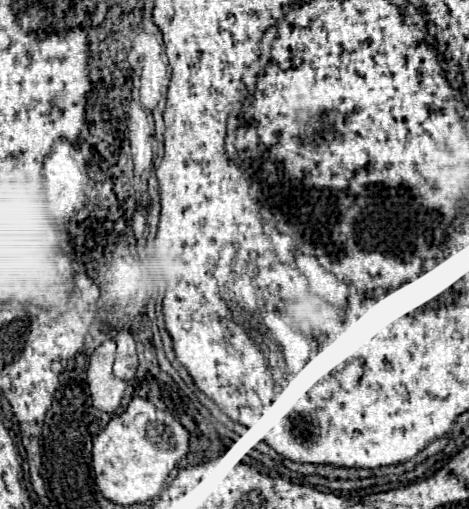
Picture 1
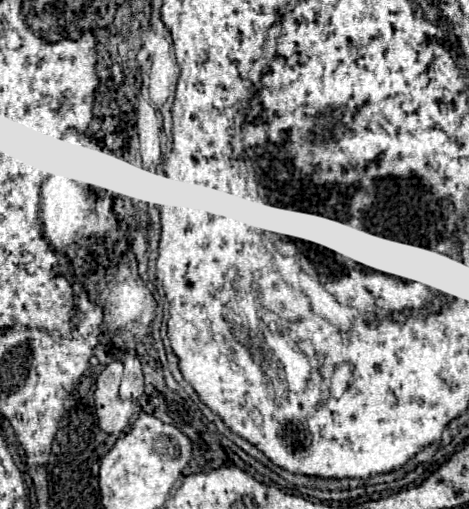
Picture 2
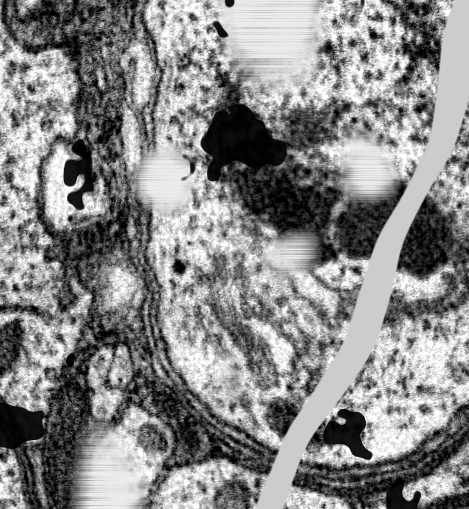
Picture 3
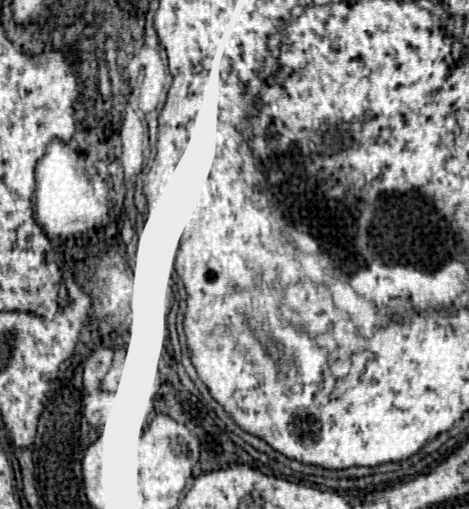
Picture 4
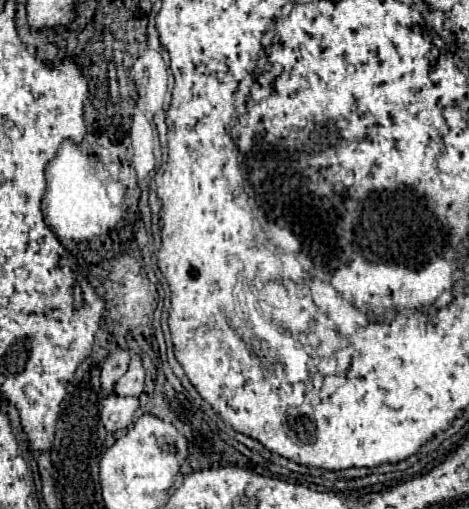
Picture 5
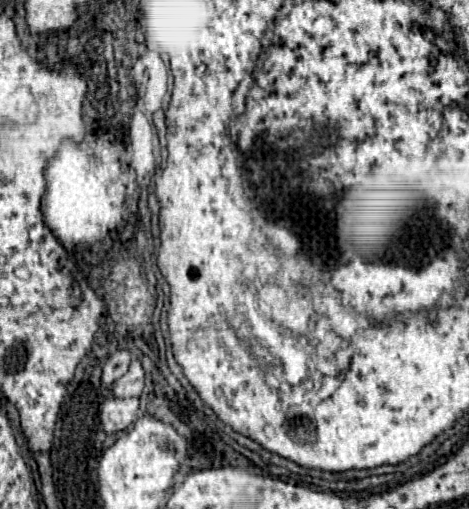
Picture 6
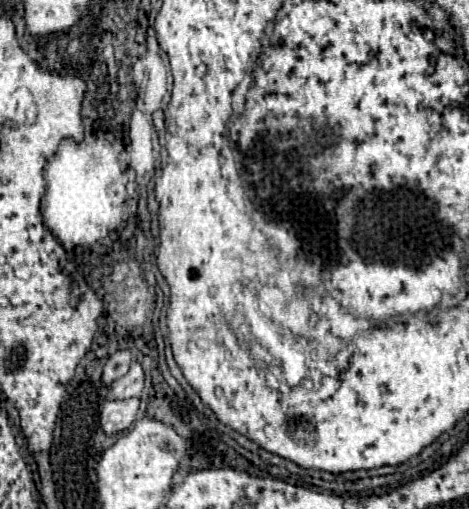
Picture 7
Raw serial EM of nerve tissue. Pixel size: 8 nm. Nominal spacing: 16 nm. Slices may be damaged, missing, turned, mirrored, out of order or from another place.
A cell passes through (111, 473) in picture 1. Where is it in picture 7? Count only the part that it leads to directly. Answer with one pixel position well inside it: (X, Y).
(135, 471)

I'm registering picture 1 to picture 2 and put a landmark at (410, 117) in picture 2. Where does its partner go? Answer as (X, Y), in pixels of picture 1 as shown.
(399, 124)

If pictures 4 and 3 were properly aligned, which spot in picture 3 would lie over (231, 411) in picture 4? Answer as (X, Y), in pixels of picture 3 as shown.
(206, 403)

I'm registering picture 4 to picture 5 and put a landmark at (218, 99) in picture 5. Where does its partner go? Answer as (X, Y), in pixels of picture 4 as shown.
(225, 100)

